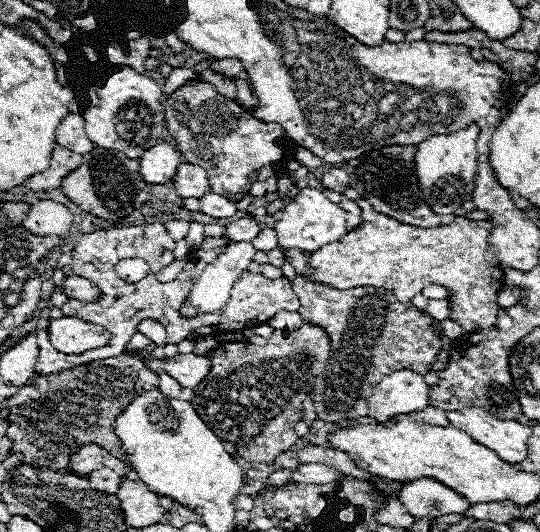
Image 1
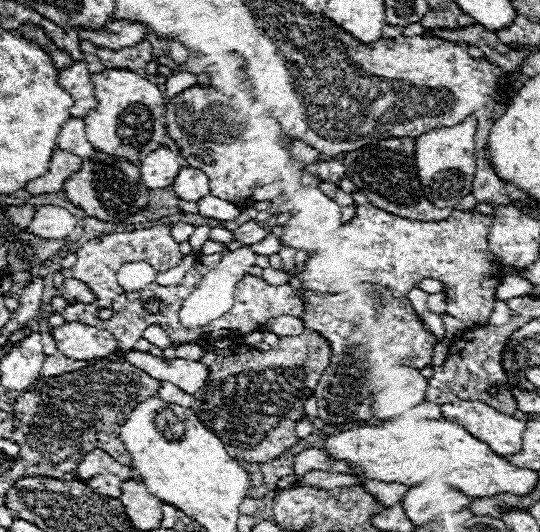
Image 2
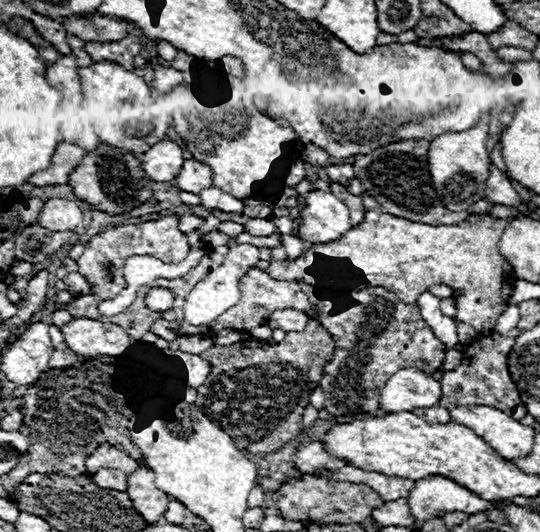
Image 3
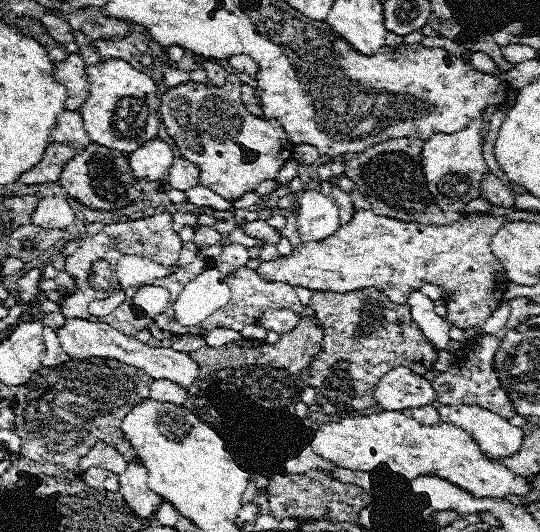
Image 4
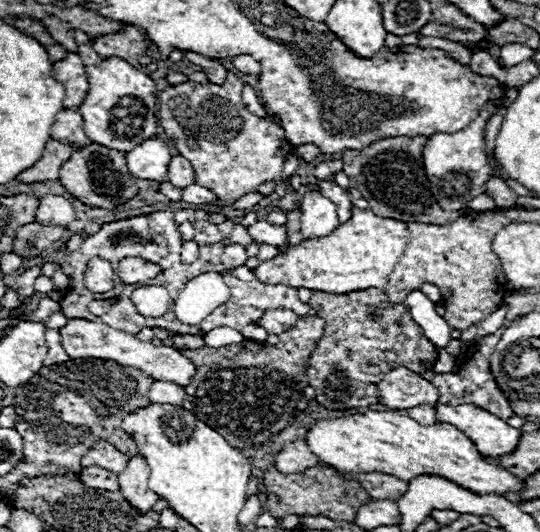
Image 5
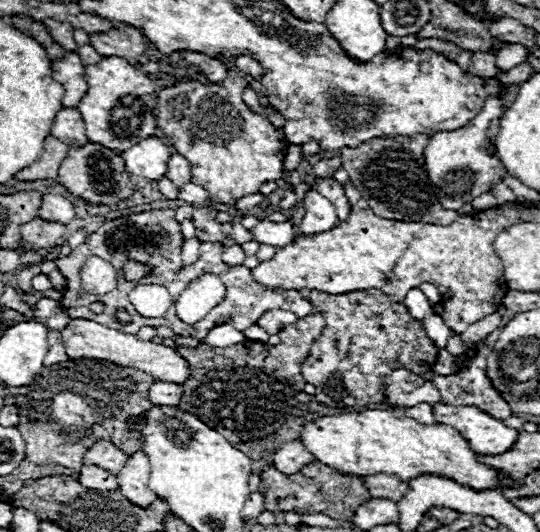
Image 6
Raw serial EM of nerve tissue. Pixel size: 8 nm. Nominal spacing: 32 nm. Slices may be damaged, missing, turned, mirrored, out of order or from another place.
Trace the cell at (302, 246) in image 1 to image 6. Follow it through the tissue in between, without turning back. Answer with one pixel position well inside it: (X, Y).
(321, 216)

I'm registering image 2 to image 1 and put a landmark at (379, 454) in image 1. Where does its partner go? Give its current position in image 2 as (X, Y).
(382, 459)

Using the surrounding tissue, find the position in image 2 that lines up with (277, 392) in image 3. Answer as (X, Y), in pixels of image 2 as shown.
(272, 397)

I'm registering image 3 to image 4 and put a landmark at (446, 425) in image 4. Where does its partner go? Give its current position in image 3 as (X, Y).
(454, 425)

